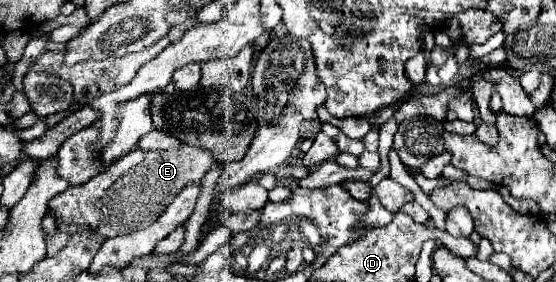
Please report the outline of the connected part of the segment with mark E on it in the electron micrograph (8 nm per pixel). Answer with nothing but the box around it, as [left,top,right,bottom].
[49,147,215,237]

